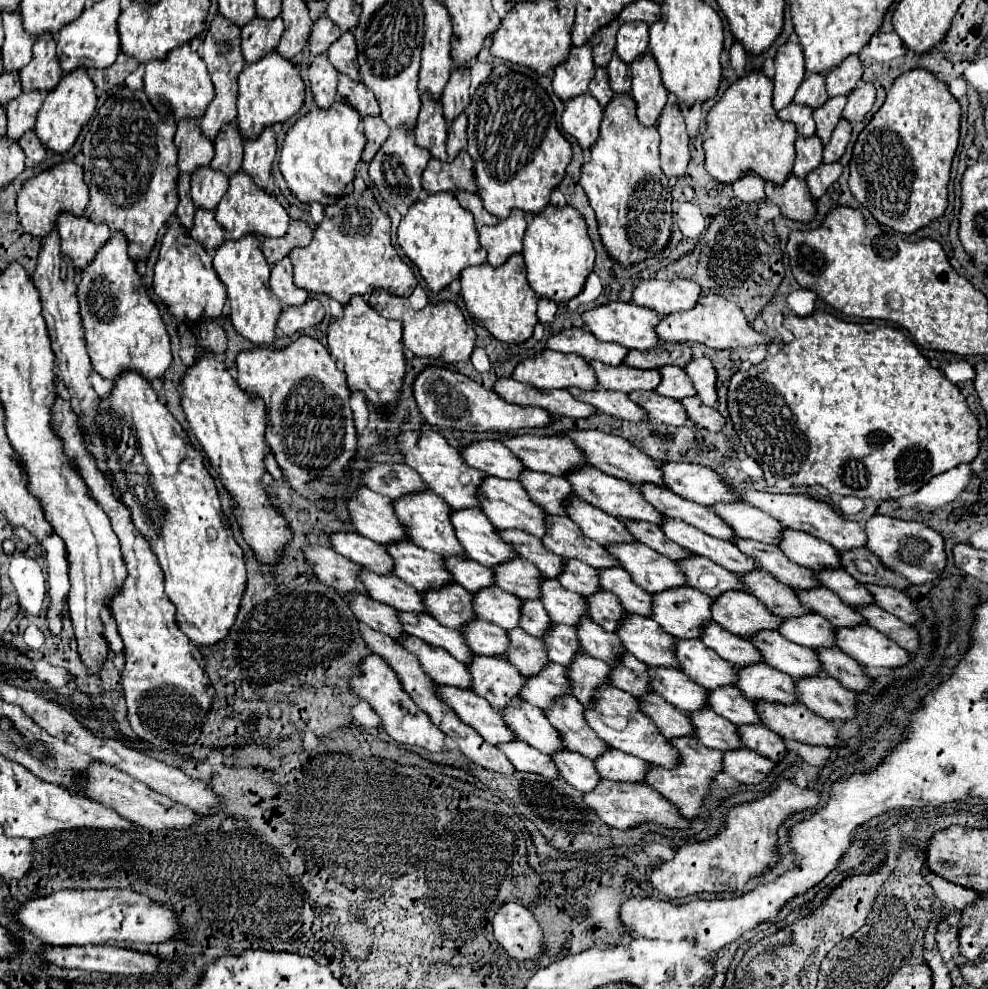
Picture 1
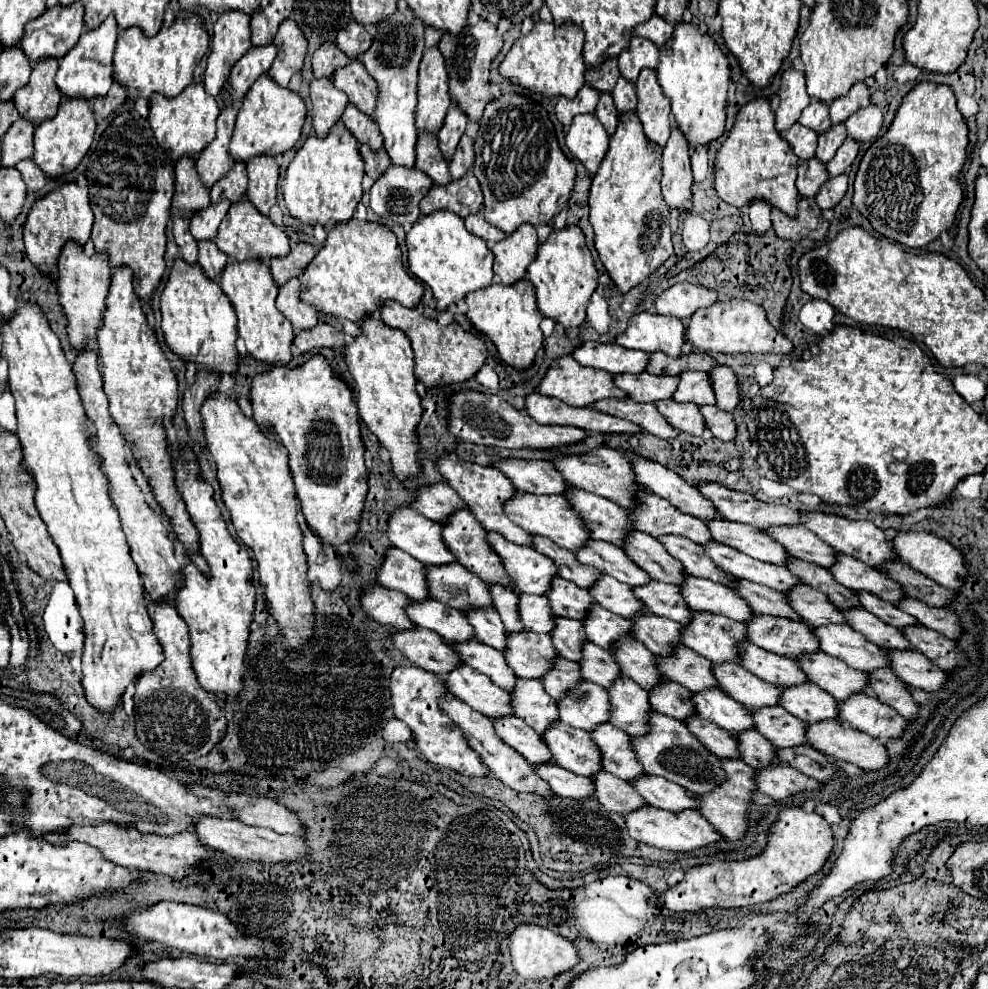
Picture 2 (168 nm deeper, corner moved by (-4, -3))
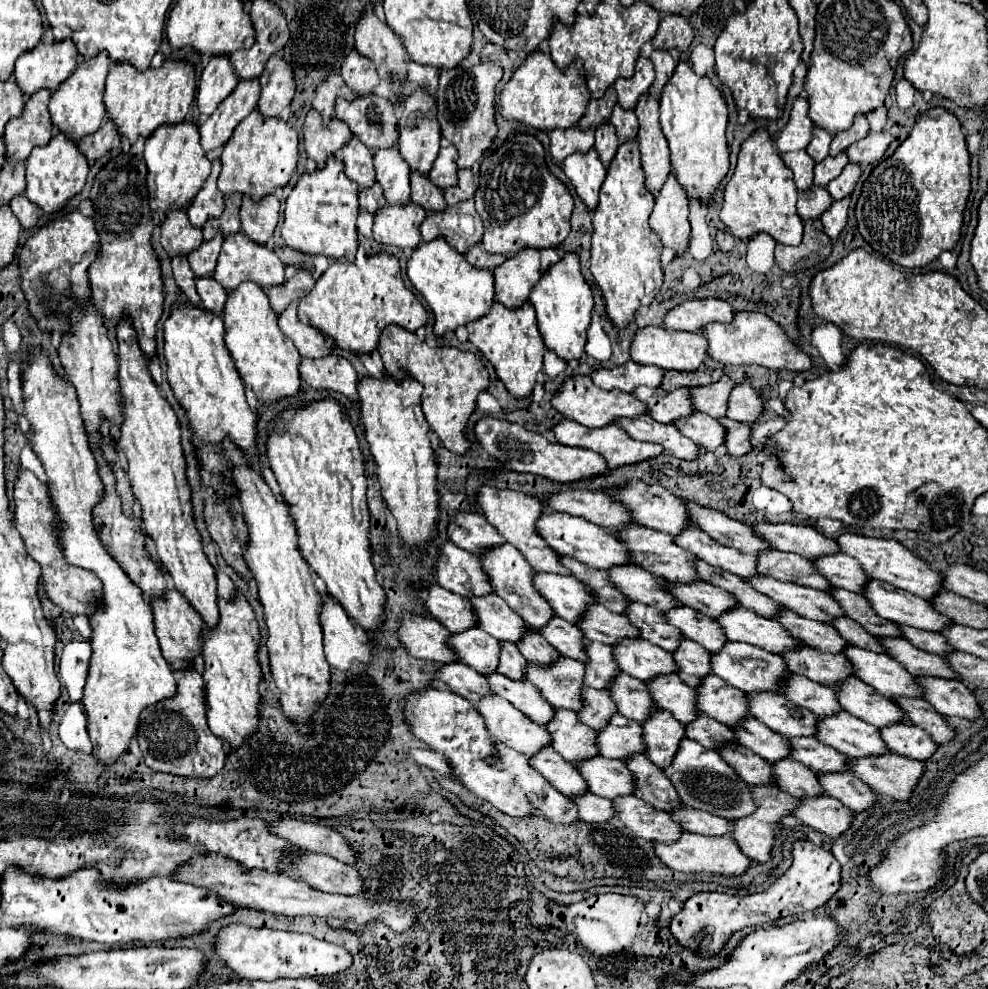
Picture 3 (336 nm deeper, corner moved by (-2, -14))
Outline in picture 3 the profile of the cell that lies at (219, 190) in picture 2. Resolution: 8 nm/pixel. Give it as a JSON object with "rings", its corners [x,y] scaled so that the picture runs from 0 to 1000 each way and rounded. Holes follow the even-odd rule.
{"rings":[[[237,196],[229,200],[229,210],[225,218],[215,220],[206,226],[206,243],[213,243],[219,235],[225,235],[227,239],[237,237],[243,233],[243,206],[245,206],[245,196]]]}

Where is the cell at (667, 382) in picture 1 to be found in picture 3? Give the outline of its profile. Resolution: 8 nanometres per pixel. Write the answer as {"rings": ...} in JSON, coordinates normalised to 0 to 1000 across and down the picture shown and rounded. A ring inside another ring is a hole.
{"rings":[[[729,384],[719,390],[702,390],[698,392],[698,404],[700,411],[706,417],[713,417],[721,423],[731,423],[735,419],[735,406],[739,400],[739,394],[743,392],[743,384]]]}

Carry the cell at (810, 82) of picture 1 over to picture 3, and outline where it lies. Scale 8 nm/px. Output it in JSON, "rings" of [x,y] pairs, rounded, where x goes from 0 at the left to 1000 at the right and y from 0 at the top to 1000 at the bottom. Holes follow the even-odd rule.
{"rings":[[[824,127],[824,129],[822,129],[822,142],[820,142],[820,146],[816,148],[816,154],[818,154],[826,164],[830,164],[830,162],[834,162],[834,160],[838,158],[840,142],[842,142],[842,138],[840,138],[836,131]]]}

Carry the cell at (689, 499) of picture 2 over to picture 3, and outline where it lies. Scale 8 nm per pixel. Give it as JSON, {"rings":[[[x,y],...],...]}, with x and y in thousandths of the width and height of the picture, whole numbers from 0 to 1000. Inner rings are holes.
{"rings":[[[694,508],[694,518],[696,526],[711,534],[727,550],[747,554],[755,560],[767,560],[771,554],[777,554],[775,550],[771,550],[771,546],[767,546],[767,542],[763,542],[763,538],[759,538],[759,532],[745,528],[723,514],[713,514],[704,508]]]}

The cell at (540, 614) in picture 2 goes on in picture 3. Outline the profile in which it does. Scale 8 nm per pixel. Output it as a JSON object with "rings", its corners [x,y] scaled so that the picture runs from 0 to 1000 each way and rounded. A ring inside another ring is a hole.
{"rings":[[[559,623],[557,629],[553,633],[549,633],[545,639],[569,663],[577,663],[577,665],[583,665],[583,667],[589,667],[589,669],[593,667],[591,651],[589,651],[591,643],[589,643],[589,639],[585,639],[585,635],[581,635],[579,629],[573,629],[567,623]]]}

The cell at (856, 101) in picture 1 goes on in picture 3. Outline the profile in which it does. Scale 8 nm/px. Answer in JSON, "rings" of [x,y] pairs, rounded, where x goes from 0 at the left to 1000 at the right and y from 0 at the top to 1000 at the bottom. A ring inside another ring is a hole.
{"rings":[[[881,133],[879,138],[864,144],[856,152],[858,162],[864,166],[870,166],[870,168],[889,166],[895,160],[895,154],[901,144],[903,144],[903,138],[899,133]]]}

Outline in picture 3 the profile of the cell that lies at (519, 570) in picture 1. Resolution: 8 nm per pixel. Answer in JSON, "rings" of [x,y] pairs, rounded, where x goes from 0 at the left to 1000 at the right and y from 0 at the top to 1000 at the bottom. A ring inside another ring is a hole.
{"rings":[[[597,611],[583,631],[595,647],[603,647],[615,653],[623,651],[634,643],[646,643],[646,637],[636,631],[634,623],[621,621],[615,615],[609,615],[607,611]]]}

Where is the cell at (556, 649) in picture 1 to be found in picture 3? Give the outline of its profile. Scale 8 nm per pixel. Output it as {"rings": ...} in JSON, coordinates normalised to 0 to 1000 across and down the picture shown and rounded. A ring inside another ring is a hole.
{"rings":[[[626,679],[619,686],[615,694],[615,702],[621,708],[623,718],[630,724],[640,726],[644,730],[654,728],[654,724],[658,722],[658,716],[664,716],[652,690],[636,684],[634,679]]]}

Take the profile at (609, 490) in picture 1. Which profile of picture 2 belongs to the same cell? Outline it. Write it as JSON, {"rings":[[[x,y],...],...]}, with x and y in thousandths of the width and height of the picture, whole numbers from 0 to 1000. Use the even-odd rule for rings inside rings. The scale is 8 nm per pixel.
{"rings":[[[656,496],[646,498],[644,515],[638,517],[638,525],[646,537],[652,537],[660,543],[690,541],[706,551],[715,551],[723,545],[713,527],[686,517],[678,507]]]}

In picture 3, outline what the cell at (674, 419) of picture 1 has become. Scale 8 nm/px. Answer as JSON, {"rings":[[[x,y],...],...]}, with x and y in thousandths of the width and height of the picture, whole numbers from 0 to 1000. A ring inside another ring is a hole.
{"rings":[[[702,417],[694,423],[686,423],[680,429],[694,443],[698,443],[702,449],[706,449],[715,455],[723,455],[729,449],[733,449],[733,433],[727,429],[727,425],[723,425],[711,417]]]}

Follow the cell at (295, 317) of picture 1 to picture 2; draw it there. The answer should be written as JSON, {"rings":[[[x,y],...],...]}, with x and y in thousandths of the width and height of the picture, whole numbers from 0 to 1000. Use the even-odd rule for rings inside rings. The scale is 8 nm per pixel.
{"rings":[[[324,327],[318,333],[304,335],[298,343],[298,351],[302,357],[318,357],[320,353],[332,351],[340,355],[348,355],[348,337],[340,335],[336,329]]]}

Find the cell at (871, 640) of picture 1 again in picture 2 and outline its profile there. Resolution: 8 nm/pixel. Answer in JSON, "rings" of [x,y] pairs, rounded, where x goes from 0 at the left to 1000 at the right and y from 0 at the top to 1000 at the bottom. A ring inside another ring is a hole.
{"rings":[[[899,658],[903,678],[921,695],[935,697],[939,701],[951,699],[960,689],[960,678],[943,672],[931,658]]]}

